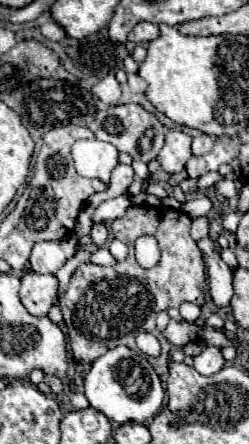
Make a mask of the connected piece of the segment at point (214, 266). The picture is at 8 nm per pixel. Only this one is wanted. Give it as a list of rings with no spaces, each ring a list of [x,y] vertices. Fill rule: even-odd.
[[[209,236],[199,240],[197,246],[201,248],[201,252],[205,256],[205,262],[207,262],[211,298],[219,308],[223,308],[223,306],[229,304],[229,300],[233,296],[233,270],[221,260],[219,252],[215,250],[217,248],[215,242]]]

